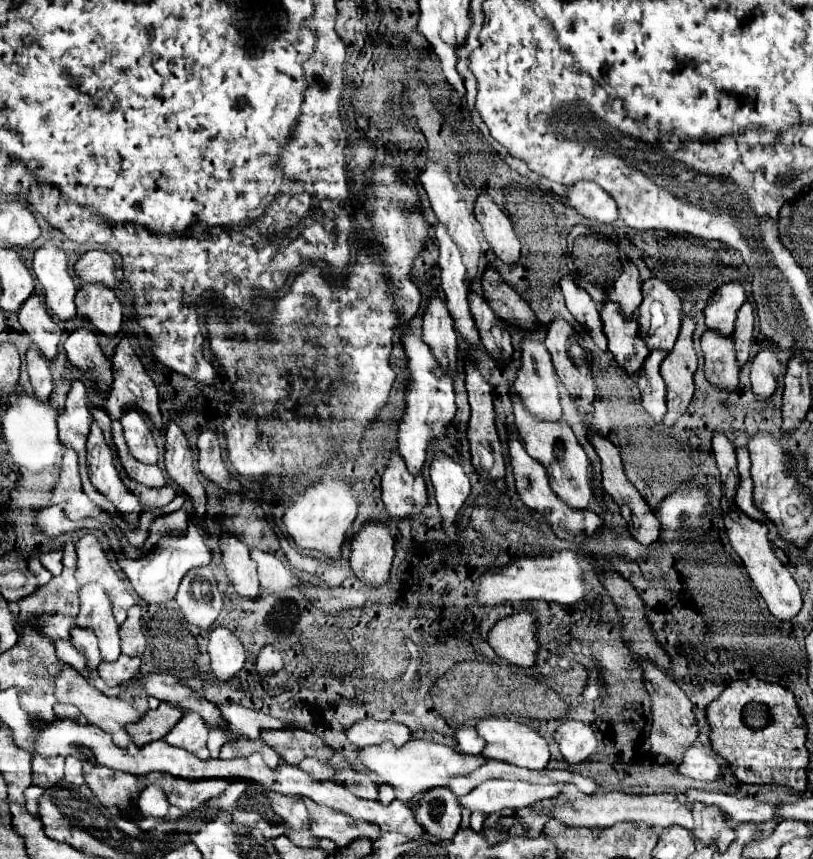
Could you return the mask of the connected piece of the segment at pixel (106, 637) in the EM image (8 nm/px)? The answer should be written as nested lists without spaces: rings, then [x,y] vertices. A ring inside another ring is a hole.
[[[88,584],[80,590],[80,612],[76,616],[78,628],[96,632],[100,656],[104,662],[114,662],[120,656],[118,624],[114,622],[110,600],[98,584]]]

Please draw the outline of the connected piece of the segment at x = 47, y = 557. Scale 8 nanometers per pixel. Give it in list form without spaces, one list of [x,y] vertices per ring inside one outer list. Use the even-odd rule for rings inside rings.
[[[54,548],[54,550],[48,550],[48,552],[42,552],[42,554],[40,554],[40,562],[42,562],[44,568],[48,568],[54,576],[56,576],[56,568],[60,566],[60,560],[62,560],[60,548]]]

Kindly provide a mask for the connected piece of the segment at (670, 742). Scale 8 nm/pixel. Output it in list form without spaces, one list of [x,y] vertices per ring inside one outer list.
[[[644,662],[642,672],[644,672],[644,686],[652,700],[652,732],[650,732],[652,752],[668,756],[672,764],[678,764],[682,760],[684,750],[694,744],[700,732],[696,724],[696,716],[692,712],[692,702],[678,688],[678,684],[666,672],[662,672],[656,664]]]

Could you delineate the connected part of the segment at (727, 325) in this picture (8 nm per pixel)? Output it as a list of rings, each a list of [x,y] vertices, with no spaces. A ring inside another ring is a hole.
[[[738,282],[724,284],[708,302],[704,316],[706,316],[706,328],[716,330],[720,336],[732,336],[734,332],[734,320],[738,308],[746,302],[744,288]]]

